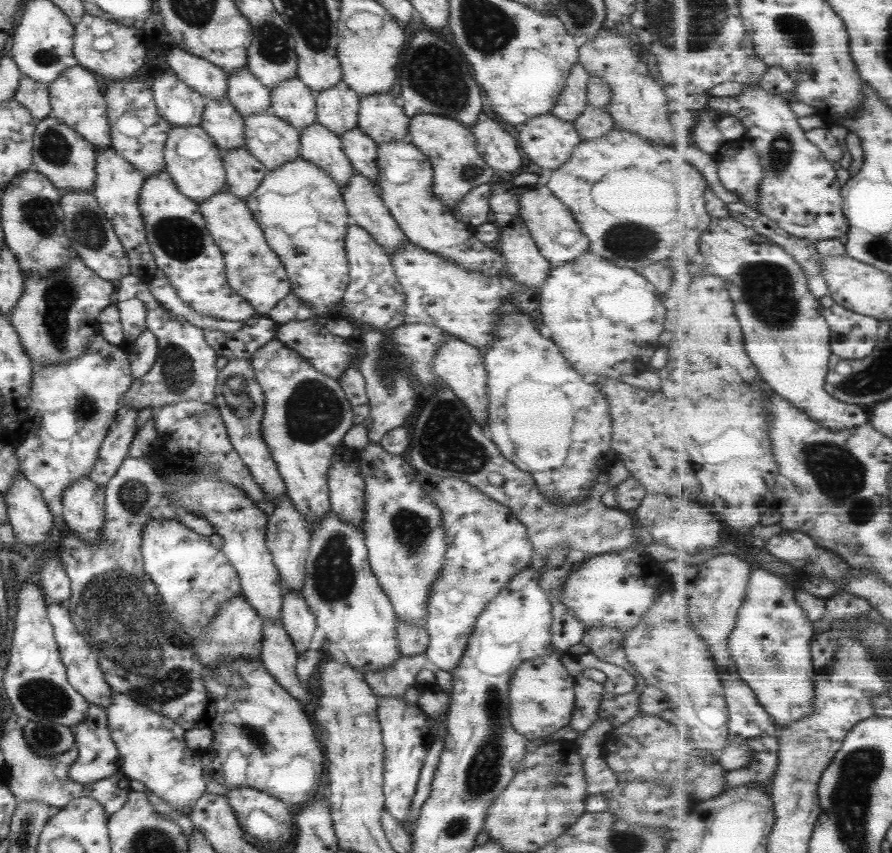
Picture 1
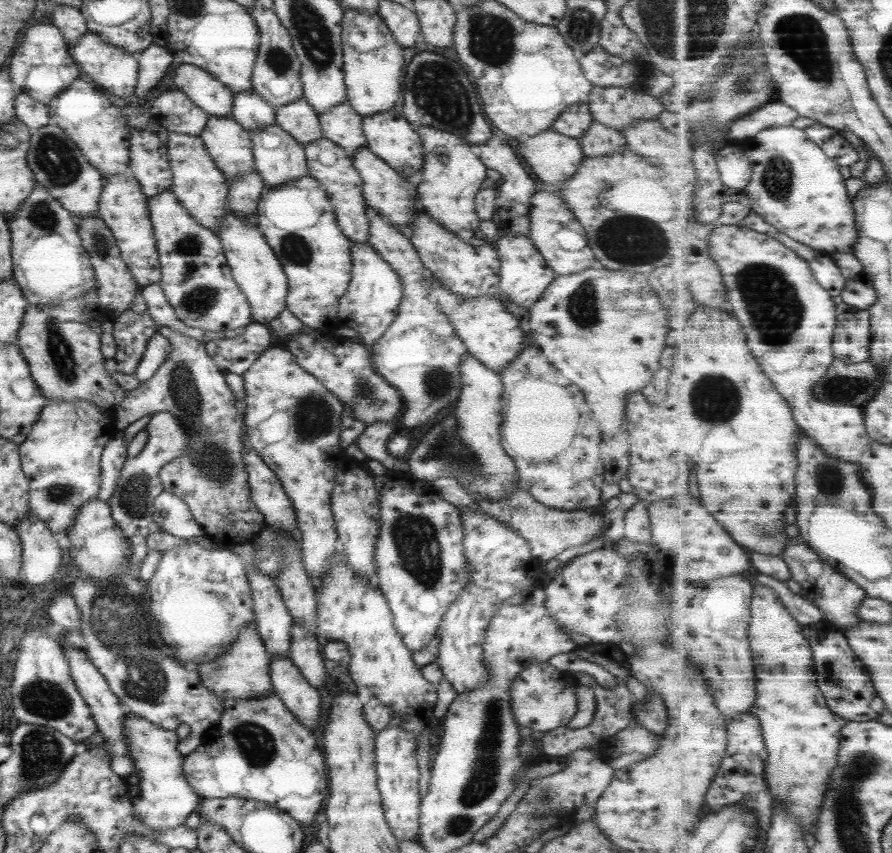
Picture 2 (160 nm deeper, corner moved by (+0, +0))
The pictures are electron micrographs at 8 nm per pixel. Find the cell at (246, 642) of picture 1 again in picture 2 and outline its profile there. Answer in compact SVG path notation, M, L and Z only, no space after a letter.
M252 620L248 626L244 626L238 632L233 644L229 645L225 654L221 654L221 658L209 664L201 664L197 668L199 680L205 688L209 688L215 696L219 696L224 701L230 698L249 699L269 694L272 692L269 676L270 657Z

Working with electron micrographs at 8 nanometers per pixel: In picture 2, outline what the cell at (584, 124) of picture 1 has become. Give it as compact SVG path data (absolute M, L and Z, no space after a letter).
M591 122L589 129L578 139L585 157L605 156L624 148L622 134L597 122Z

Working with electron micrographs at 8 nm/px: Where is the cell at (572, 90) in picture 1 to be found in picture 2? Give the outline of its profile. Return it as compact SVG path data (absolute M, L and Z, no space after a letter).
M582 102L581 104L572 104L560 112L549 130L562 136L579 139L585 130L589 129L591 122L593 122L592 116L588 111L587 103Z

